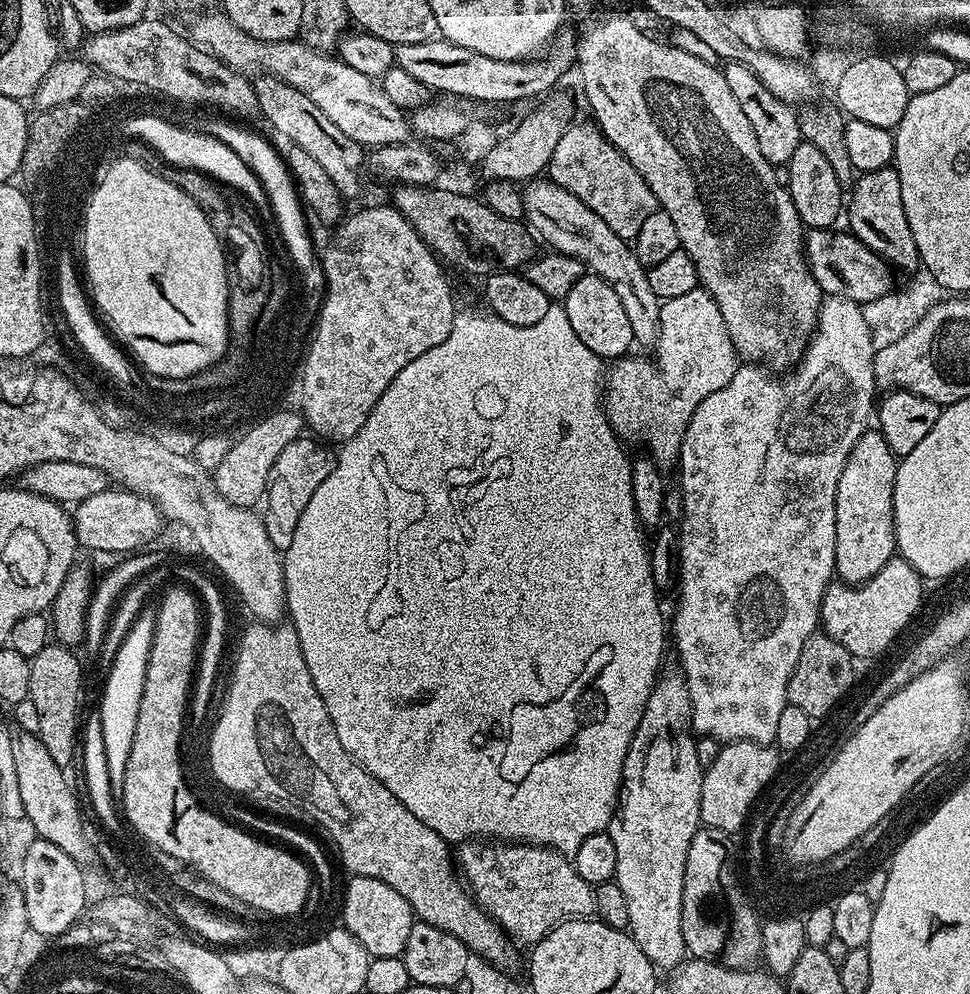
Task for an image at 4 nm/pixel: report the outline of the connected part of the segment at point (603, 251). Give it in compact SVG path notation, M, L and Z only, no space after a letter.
M537 178L529 180L523 185L524 194L524 220L530 225L531 231L535 233L541 241L545 240L549 249L562 253L563 256L573 256L584 263L585 269L593 276L601 276L610 286L614 286L614 294L618 294L618 299L622 301L622 306L626 310L626 318L630 318L630 330L632 339L637 345L648 350L656 347L656 333L660 322L660 306L662 301L656 297L654 290L650 290L648 285L648 268L637 257L633 245L629 241L623 240L586 202L579 200L570 190L552 183L548 178Z

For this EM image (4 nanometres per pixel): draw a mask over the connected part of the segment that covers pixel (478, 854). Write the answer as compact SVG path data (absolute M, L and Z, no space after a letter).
M464 842L459 848L458 868L473 900L483 908L486 915L500 925L513 945L536 944L551 928L557 928L562 921L588 918L596 911L593 885L582 882L582 878L576 873L575 863L552 848L519 842Z

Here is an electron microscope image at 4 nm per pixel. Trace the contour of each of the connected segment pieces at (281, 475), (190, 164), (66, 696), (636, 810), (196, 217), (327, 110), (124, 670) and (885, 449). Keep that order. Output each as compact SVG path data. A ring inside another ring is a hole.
M301 438L290 442L290 446L286 446L282 454L278 454L278 462L274 462L270 470L266 493L268 509L262 512L262 519L270 534L270 542L274 542L274 546L282 554L287 552L290 542L294 542L294 530L298 526L298 518L302 518L306 502L332 472L334 456L333 453L328 453L329 445L319 439L311 439Z
M155 114L146 117L127 117L123 121L125 137L139 140L141 144L154 149L167 164L198 170L209 176L211 180L220 176L221 180L234 184L251 196L252 200L256 200L257 204L251 209L254 216L257 216L264 224L273 223L272 207L262 182L258 182L258 174L254 174L254 170L250 170L250 166L246 166L246 162L242 162L242 158L238 158L238 154L234 154L234 150L230 150L230 146L218 142L218 138L206 138L206 134L198 134L191 132L188 128L181 128L179 123L172 121L171 124L170 121L163 120L161 116Z
M50 642L40 653L31 657L32 665L30 666L30 694L28 699L34 702L38 709L38 735L40 741L50 750L50 758L58 762L58 766L63 769L69 767L68 763L74 761L78 756L78 729L81 727L80 720L80 679L83 678L84 672L80 669L81 657L75 656L71 647L65 646L59 642Z
M679 670L667 672L657 679L650 702L646 702L642 722L638 722L638 730L630 742L616 811L612 813L612 821L608 823L606 831L618 854L615 881L626 898L630 913L627 931L653 966L660 970L675 970L686 959L682 938L682 886L686 874L686 853L690 850L690 842L694 842L694 834L702 827L700 803L705 769L698 762L697 737L690 727L692 703L684 674Z
M123 159L103 169L104 188L90 202L82 255L88 271L86 284L99 315L112 323L111 331L134 360L136 355L137 365L140 363L156 378L186 379L225 359L224 351L230 341L230 266L224 262L226 248L210 226L207 214L178 186L166 182L166 178L154 174L138 160Z
M212 10L195 17L190 31L192 43L212 52L235 72L273 76L306 94L330 122L335 122L347 136L369 149L384 148L387 144L403 144L410 136L410 120L405 109L394 106L386 90L375 80L366 78L359 70L346 66L335 55L308 47L299 39L282 42L261 42L250 38L223 11Z
M155 603L142 606L141 613L135 619L122 642L121 649L114 658L108 679L103 681L104 693L100 696L100 721L102 742L105 743L107 773L110 774L110 792L116 802L123 801L126 782L126 762L130 762L130 746L134 746L134 726L138 726L138 706L142 702L142 690L146 682L146 666L150 658L150 646L154 638L156 625Z
M879 430L863 432L842 466L836 491L836 541L834 542L835 575L843 583L864 584L890 558L897 555L894 526L894 482L898 457L890 450Z

